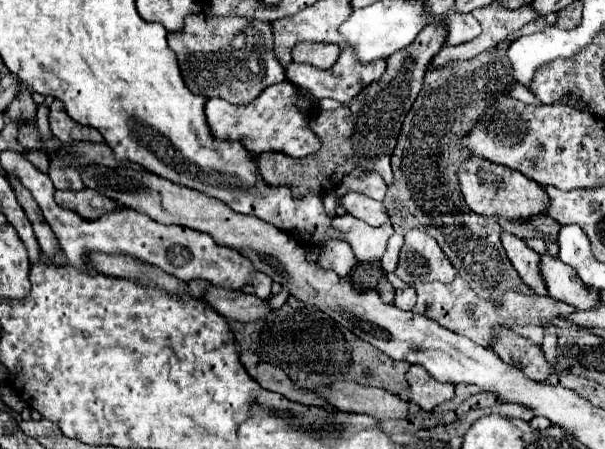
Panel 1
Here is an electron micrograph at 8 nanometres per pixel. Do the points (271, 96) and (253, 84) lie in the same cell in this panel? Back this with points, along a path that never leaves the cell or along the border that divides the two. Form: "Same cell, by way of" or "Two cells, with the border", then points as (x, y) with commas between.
Two cells, with the border (207, 98), (219, 97), (234, 105), (245, 105), (256, 99), (266, 87), (281, 83), (287, 78)

